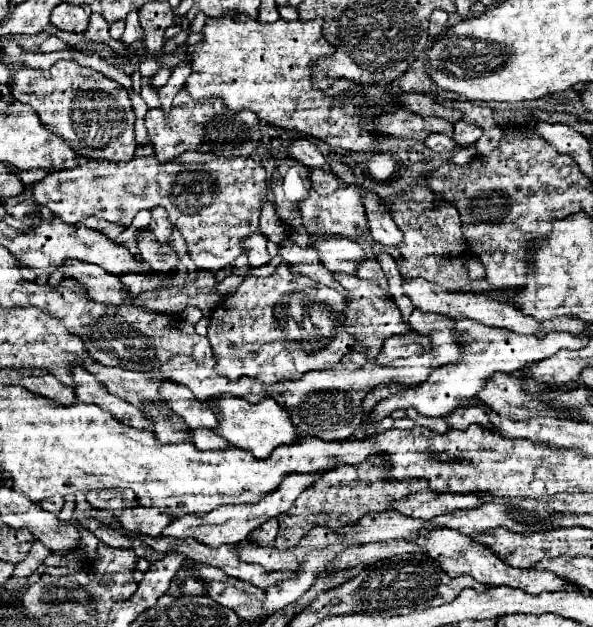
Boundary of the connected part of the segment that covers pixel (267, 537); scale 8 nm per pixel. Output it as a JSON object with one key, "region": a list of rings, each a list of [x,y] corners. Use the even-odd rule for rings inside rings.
{"region":[[[271,518],[271,520],[263,522],[257,530],[253,530],[247,540],[261,544],[261,546],[273,546],[275,536],[277,536],[277,518]]]}

